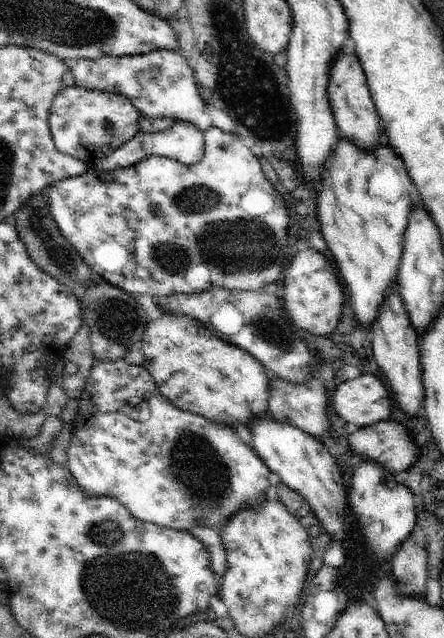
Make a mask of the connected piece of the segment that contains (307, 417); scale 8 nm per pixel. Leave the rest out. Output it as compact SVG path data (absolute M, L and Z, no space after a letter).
M270 374L271 389L269 389L269 407L268 412L275 421L285 421L291 423L293 427L299 427L303 433L309 433L311 437L324 442L331 433L331 421L327 419L327 393L323 382L318 378L317 374L309 377L303 385L293 385L285 379L279 379L275 375Z

